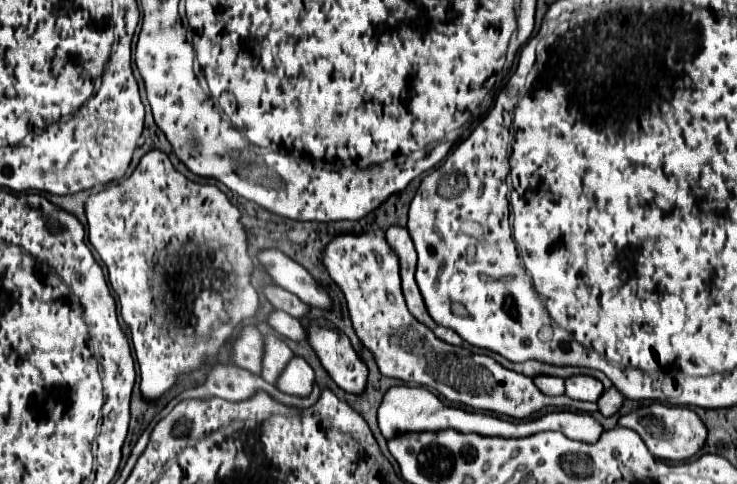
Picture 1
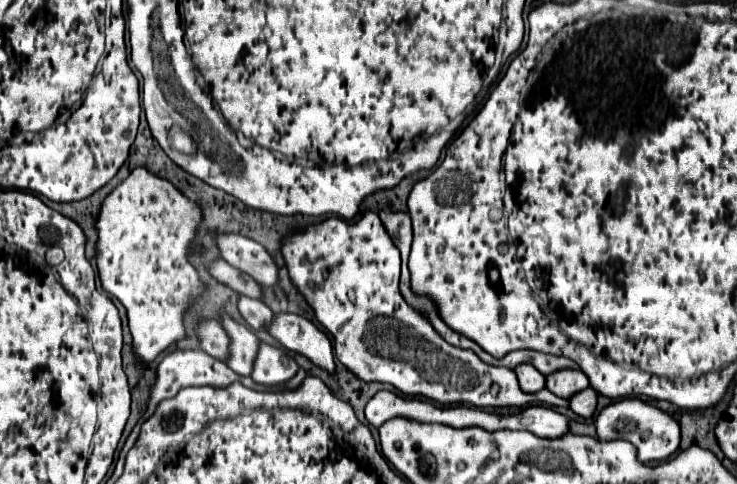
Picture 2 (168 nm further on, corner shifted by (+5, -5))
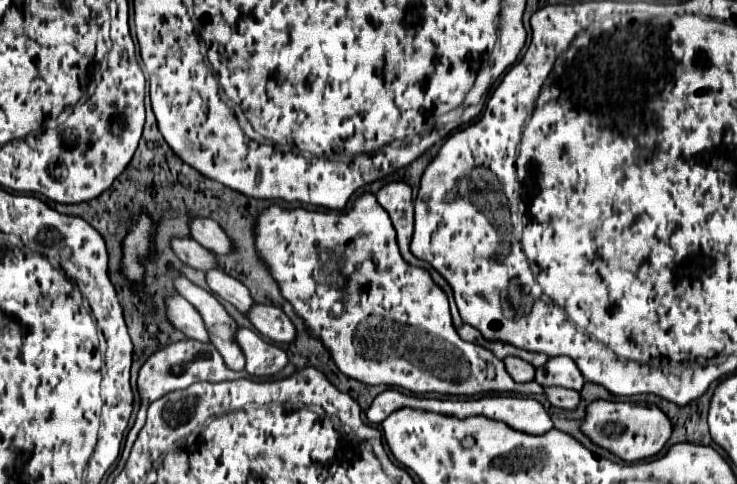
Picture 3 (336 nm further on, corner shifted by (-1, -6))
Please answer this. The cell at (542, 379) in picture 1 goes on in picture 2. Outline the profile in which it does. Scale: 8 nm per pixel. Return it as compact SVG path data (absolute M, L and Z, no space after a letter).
M522 364L522 366L518 366L514 372L516 372L518 382L520 382L520 388L522 388L524 392L540 392L540 390L546 388L546 384L544 384L544 374L540 374L534 366Z

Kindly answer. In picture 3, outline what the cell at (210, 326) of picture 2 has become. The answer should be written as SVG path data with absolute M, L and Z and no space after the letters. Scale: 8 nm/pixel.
M180 295L166 297L166 317L172 327L182 331L186 337L196 341L210 341L208 331L202 323L202 317L198 311Z

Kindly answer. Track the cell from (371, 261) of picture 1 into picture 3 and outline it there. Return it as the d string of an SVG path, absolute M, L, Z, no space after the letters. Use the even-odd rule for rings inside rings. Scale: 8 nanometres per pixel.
M362 193L348 211L340 213L270 205L254 223L254 239L256 251L278 283L282 297L286 297L294 313L304 319L310 337L320 339L330 351L336 367L344 375L364 385L394 385L418 395L482 395L488 391L542 395L542 387L536 381L516 383L494 353L458 337L446 293L434 283L426 269L414 267L402 259L392 221L372 193ZM328 261L340 261L338 271L330 269Z

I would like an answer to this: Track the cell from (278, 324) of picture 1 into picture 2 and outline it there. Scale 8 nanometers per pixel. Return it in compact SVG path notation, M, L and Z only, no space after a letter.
M240 296L238 308L240 308L240 314L248 322L250 328L254 328L254 330L268 330L268 320L272 320L274 312L262 300Z

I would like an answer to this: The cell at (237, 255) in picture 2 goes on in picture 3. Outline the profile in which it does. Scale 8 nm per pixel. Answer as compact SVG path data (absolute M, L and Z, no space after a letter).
M206 217L190 219L190 237L214 253L230 253L232 249L232 241L226 237L220 225Z

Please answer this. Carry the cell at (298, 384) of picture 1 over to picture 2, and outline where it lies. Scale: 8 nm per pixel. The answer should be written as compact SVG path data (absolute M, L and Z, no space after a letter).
M262 344L258 358L254 362L252 380L264 386L282 386L292 376L296 376L296 372L298 364L292 356L288 356L286 350Z

